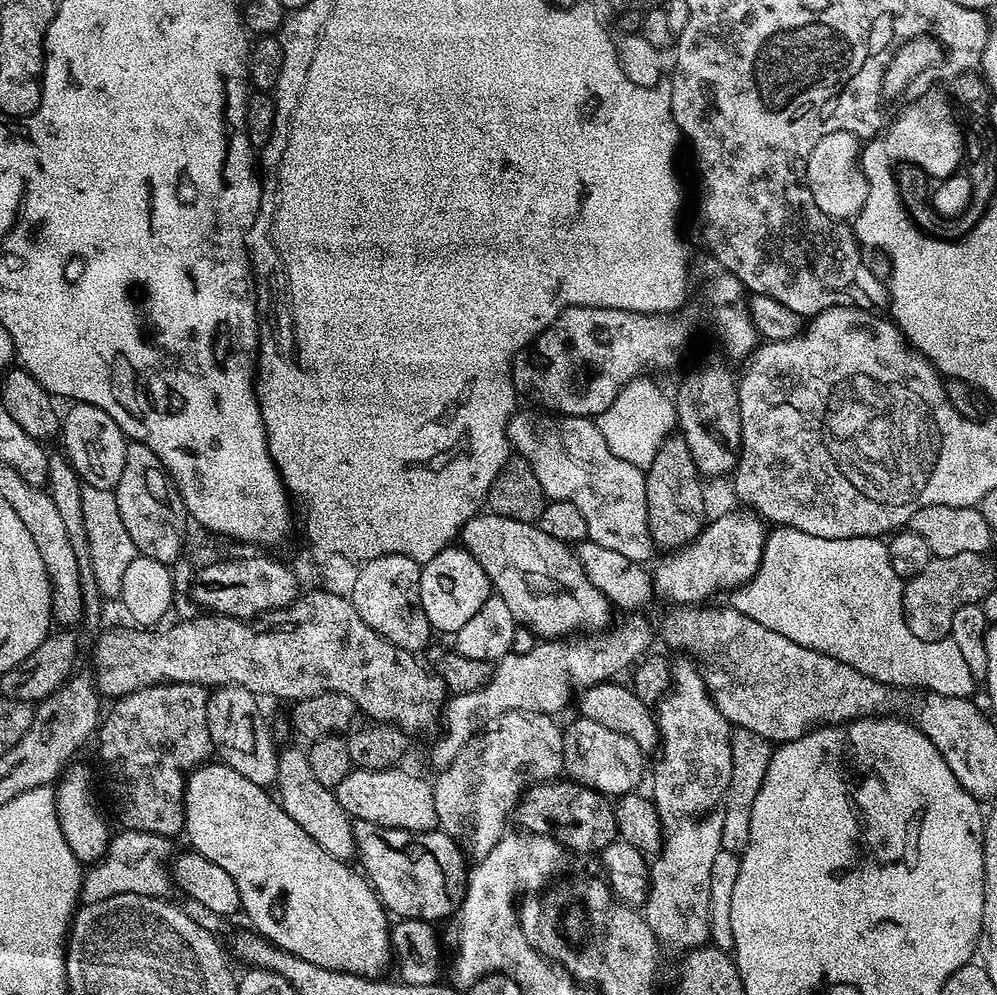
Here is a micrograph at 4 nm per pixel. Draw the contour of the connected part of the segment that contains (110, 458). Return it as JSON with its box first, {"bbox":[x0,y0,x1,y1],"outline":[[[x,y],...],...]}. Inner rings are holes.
{"bbox":[62,403,126,489],"outline":[[[73,403],[72,408],[62,416],[62,432],[68,435],[66,455],[74,462],[76,472],[81,481],[90,487],[115,489],[118,478],[122,478],[122,470],[126,462],[126,437],[124,432],[106,414],[106,410],[98,410],[93,404]]]}

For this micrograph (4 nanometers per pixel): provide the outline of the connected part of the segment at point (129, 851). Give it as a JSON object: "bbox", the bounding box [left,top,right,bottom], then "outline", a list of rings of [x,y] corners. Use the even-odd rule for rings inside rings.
{"bbox":[80,830,174,904],"outline":[[[120,830],[117,836],[115,833],[108,841],[108,849],[104,851],[103,858],[83,873],[80,900],[84,904],[93,904],[118,894],[167,897],[167,892],[173,891],[174,888],[170,875],[172,844],[173,841],[169,837],[149,832]]]}

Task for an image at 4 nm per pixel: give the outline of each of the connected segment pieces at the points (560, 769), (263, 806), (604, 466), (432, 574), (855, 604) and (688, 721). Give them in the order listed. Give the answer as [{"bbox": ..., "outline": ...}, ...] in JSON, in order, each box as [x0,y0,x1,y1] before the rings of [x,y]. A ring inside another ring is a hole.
[{"bbox":[432,712,564,861],"outline":[[[507,712],[502,714],[498,719],[493,720],[491,724],[482,732],[477,732],[470,742],[466,742],[466,746],[454,758],[454,762],[450,762],[448,767],[439,773],[440,777],[434,780],[432,784],[435,810],[437,811],[437,822],[439,831],[451,838],[460,847],[465,857],[471,858],[473,861],[486,858],[486,854],[490,854],[490,850],[494,850],[494,846],[506,834],[510,821],[513,819],[516,806],[520,803],[520,797],[525,791],[537,782],[551,782],[564,772],[564,733],[561,725],[556,725],[551,715],[542,712]]]},{"bbox":[183,762,393,978],"outline":[[[205,762],[199,768],[188,773],[188,782],[184,785],[184,830],[183,835],[188,836],[191,851],[197,852],[199,856],[210,858],[210,862],[214,862],[214,866],[222,866],[222,870],[226,870],[226,874],[230,874],[230,878],[234,878],[234,886],[238,886],[238,894],[240,895],[240,906],[243,915],[248,915],[248,920],[253,929],[259,935],[263,936],[269,944],[276,944],[282,950],[293,952],[298,958],[302,958],[306,962],[314,962],[314,966],[322,966],[331,972],[349,972],[355,976],[366,976],[369,978],[380,978],[385,975],[384,972],[393,963],[393,951],[390,931],[390,916],[386,911],[384,903],[377,896],[375,888],[368,883],[367,879],[351,863],[334,858],[330,854],[326,854],[326,850],[322,850],[322,846],[318,846],[318,842],[314,842],[314,838],[310,838],[310,834],[306,834],[306,830],[302,830],[302,826],[298,826],[298,822],[294,822],[294,818],[290,818],[290,814],[286,814],[286,810],[280,807],[279,799],[274,798],[273,793],[268,788],[258,786],[254,782],[250,782],[250,778],[245,778],[243,774],[238,774],[238,770],[234,770],[231,766],[223,762]]]},{"bbox":[508,410,654,562],"outline":[[[517,410],[512,413],[512,418],[508,423],[508,441],[514,449],[515,455],[520,456],[526,462],[530,462],[530,470],[534,470],[534,478],[538,478],[538,482],[542,482],[542,490],[548,500],[561,500],[562,502],[570,502],[574,506],[578,506],[578,510],[582,510],[582,518],[586,518],[586,526],[588,527],[588,539],[593,540],[598,546],[606,546],[606,550],[614,550],[618,554],[622,554],[622,558],[626,558],[630,562],[648,562],[654,553],[654,545],[652,535],[648,529],[648,499],[646,498],[646,482],[644,481],[644,472],[641,465],[631,464],[622,458],[618,458],[610,450],[610,446],[606,442],[606,438],[602,438],[600,433],[600,425],[595,419],[587,416],[561,416],[559,414],[545,414],[540,410],[532,410],[536,412],[523,412]]]},{"bbox":[420,546,494,634],"outline":[[[449,546],[434,555],[420,569],[420,597],[422,610],[437,633],[455,634],[474,614],[478,614],[482,602],[493,595],[494,589],[486,570],[462,546]]]},{"bbox":[730,526,974,697],"outline":[[[776,526],[767,533],[757,573],[748,584],[731,593],[730,604],[746,614],[746,618],[762,622],[766,630],[774,630],[782,638],[798,642],[798,646],[838,658],[838,662],[846,662],[846,666],[854,666],[854,670],[893,688],[922,688],[918,690],[937,692],[939,696],[971,697],[974,677],[970,666],[966,666],[966,658],[962,658],[962,650],[954,646],[951,638],[934,642],[914,638],[911,626],[904,620],[905,595],[905,581],[894,574],[888,545],[883,539],[875,536],[818,538],[802,530]]]},{"bbox":[642,658,733,950],"outline":[[[680,658],[680,661],[675,661],[672,670],[672,687],[665,695],[664,699],[659,701],[658,707],[655,709],[656,728],[660,731],[660,742],[658,745],[658,753],[660,752],[660,761],[656,764],[656,769],[651,769],[650,780],[652,776],[652,792],[650,791],[650,799],[656,805],[658,810],[658,818],[660,819],[660,829],[664,831],[664,844],[661,846],[656,861],[651,861],[650,864],[650,883],[648,886],[648,894],[642,905],[644,921],[650,926],[650,930],[661,945],[672,948],[684,948],[683,950],[691,950],[699,948],[709,939],[711,930],[711,866],[714,858],[717,857],[721,849],[722,842],[722,824],[726,817],[726,794],[730,788],[731,778],[731,734],[733,725],[729,724],[728,720],[720,713],[718,706],[712,701],[712,697],[708,694],[708,688],[704,684],[704,677],[701,676],[699,667],[691,659]]]}]

